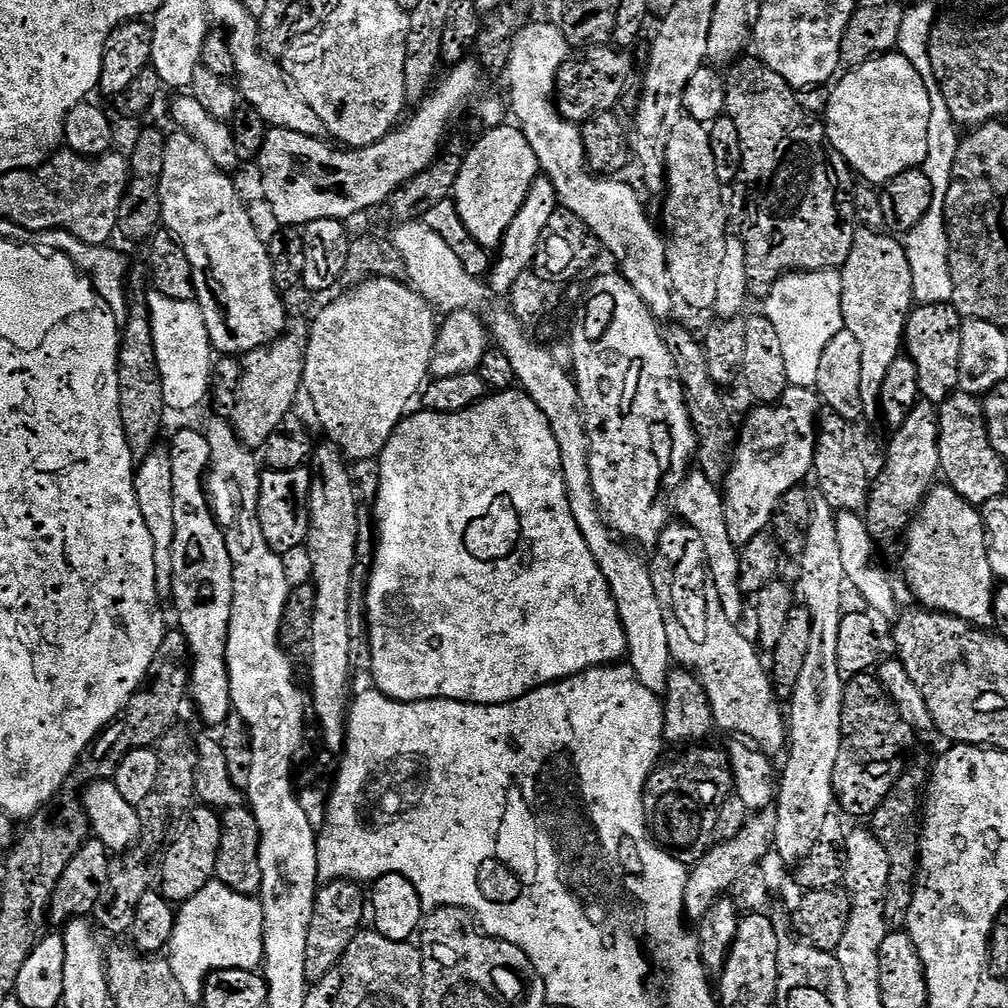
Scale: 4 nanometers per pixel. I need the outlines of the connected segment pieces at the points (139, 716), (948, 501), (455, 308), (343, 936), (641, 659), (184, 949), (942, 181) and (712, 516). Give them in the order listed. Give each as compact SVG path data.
M179 630L165 631L162 646L158 646L158 654L154 656L154 662L148 671L146 690L135 692L114 726L105 728L95 741L94 752L100 757L97 760L85 759L79 765L78 776L81 776L84 782L91 782L99 776L111 777L116 771L116 765L130 750L156 746L168 732L173 731L175 724L172 723L184 704L184 695L187 697L190 692L190 664L185 659L185 648L184 636Z
M947 486L933 487L922 503L920 513L917 511L908 525L908 545L904 548L913 594L925 609L956 616L981 630L991 629L994 575L988 561L989 541L981 509Z
M416 218L405 220L397 225L390 234L390 241L402 256L403 275L407 283L415 288L416 293L427 300L433 309L449 314L475 309L475 304L483 302L484 294L486 295L485 285L477 277L466 272L462 258L446 243L441 234L436 234Z
M336 880L325 883L318 891L316 896L315 908L310 922L308 932L308 942L306 950L305 975L309 983L316 983L321 980L326 973L333 971L340 960L343 959L344 952L348 949L350 942L356 933L363 927L362 920L366 918L366 896L359 889L357 883L349 880Z
M586 502L584 508L575 508L574 522L578 522L578 530L584 528L582 538L586 538L586 546L590 546L590 554L594 554L594 562L602 570L606 582L612 591L614 602L618 606L620 621L628 639L627 659L635 673L635 678L650 692L659 696L668 691L668 678L672 669L671 633L666 626L664 610L660 602L660 592L656 588L649 565L636 552L631 552L627 543L621 542L610 531L596 502Z
M213 880L181 903L168 947L168 961L189 1000L203 997L208 977L222 969L257 971L264 961L264 914L257 897L237 894L222 881Z
M929 163L925 167L932 183L930 209L923 215L918 226L909 231L904 238L907 260L910 262L913 299L919 304L951 303L953 298L953 278L949 270L949 236L945 226L945 202L949 196L949 171L944 165Z
M696 468L689 471L683 483L676 489L674 499L676 499L675 513L677 510L678 513L684 514L683 519L687 525L700 537L706 554L706 568L715 599L719 601L728 620L738 624L744 616L746 594L740 587L740 550L727 532L723 495L719 492L717 485L712 484L706 478L703 469Z

